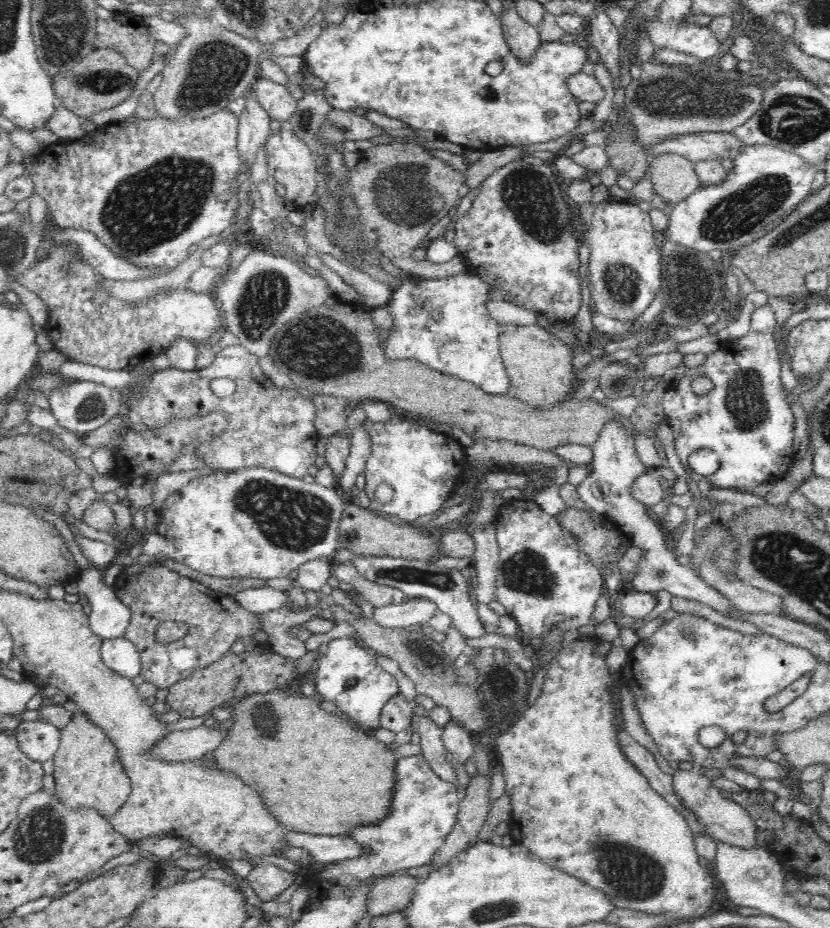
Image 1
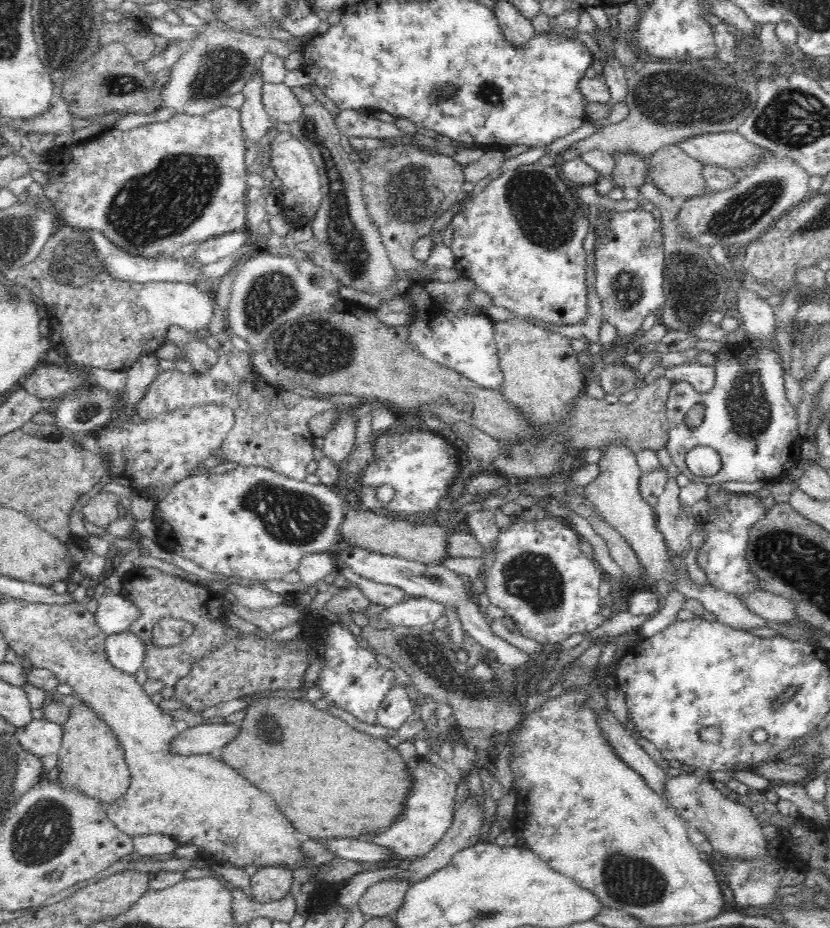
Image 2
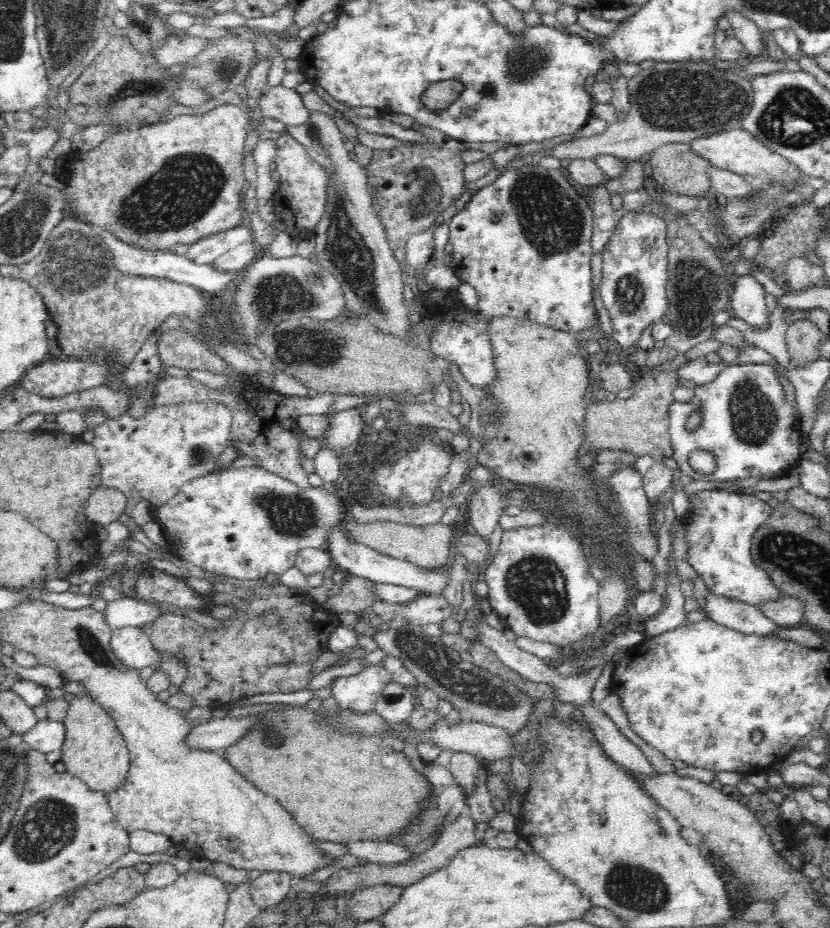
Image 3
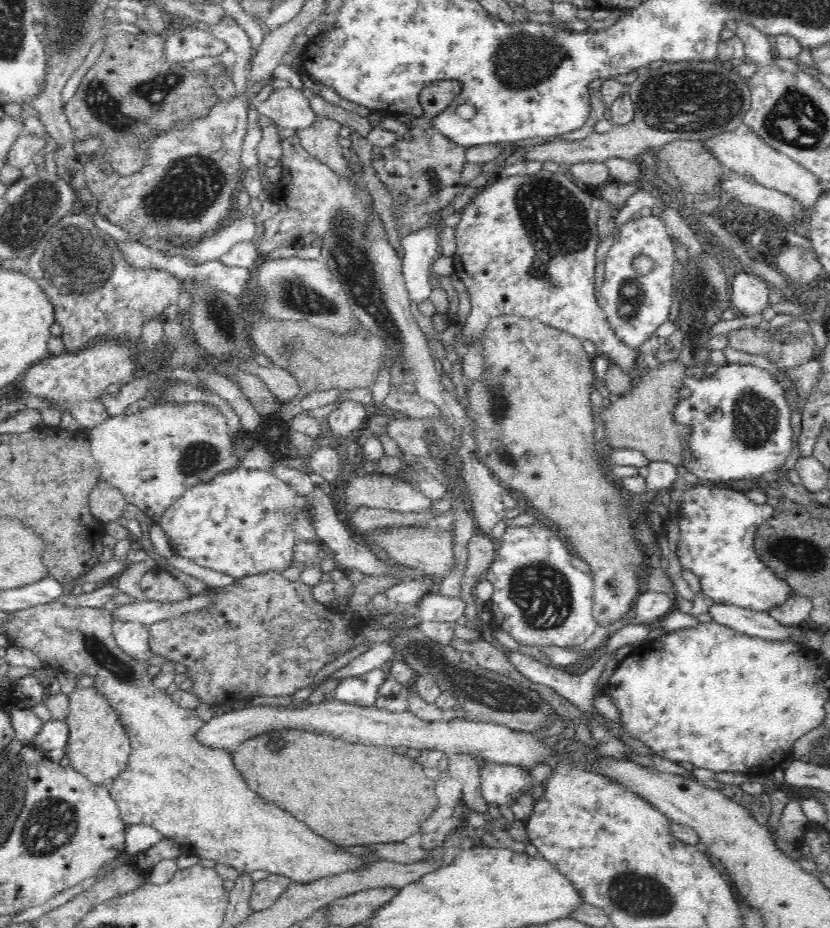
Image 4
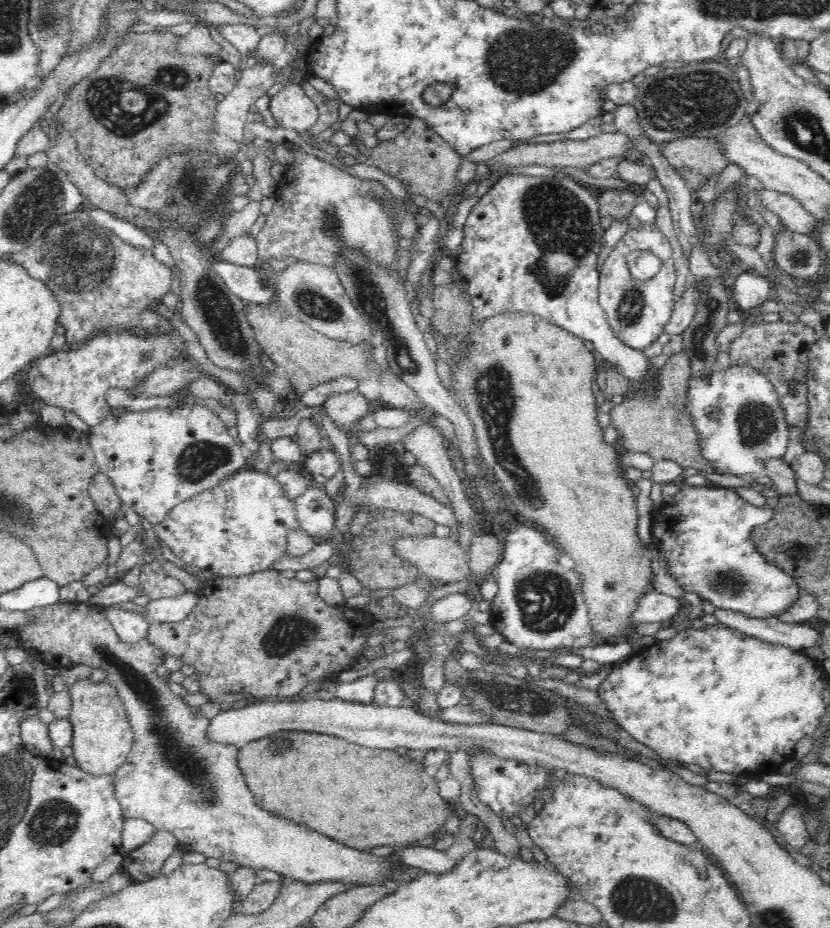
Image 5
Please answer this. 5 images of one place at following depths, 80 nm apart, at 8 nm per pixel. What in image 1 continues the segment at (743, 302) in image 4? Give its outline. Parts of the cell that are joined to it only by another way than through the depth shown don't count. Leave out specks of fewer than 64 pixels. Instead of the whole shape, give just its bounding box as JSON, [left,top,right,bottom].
[663,306,798,491]

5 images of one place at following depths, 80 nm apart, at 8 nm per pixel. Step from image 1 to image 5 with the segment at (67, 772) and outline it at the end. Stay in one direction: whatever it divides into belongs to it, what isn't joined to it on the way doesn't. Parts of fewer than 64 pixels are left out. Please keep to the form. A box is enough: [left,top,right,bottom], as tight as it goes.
[69,678,134,776]

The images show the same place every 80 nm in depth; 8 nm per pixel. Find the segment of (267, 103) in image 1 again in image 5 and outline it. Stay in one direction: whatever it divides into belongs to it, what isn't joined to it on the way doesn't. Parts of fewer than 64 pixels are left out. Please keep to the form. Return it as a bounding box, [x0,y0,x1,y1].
[269,84,318,136]

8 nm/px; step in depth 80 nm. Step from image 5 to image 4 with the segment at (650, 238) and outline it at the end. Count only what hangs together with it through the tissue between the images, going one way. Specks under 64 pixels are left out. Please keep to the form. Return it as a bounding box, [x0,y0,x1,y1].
[599,214,674,349]

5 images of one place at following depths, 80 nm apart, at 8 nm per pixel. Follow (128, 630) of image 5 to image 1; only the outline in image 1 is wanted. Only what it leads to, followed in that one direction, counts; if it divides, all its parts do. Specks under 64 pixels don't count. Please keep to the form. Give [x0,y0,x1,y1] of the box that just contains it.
[101,637,141,679]

